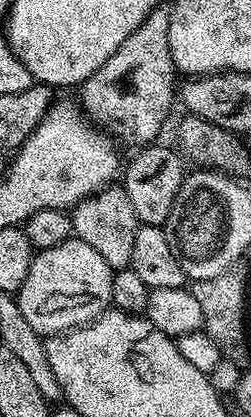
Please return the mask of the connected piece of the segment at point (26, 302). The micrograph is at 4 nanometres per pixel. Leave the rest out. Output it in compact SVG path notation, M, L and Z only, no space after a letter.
M72 235L57 247L40 249L29 263L29 275L21 283L17 300L21 315L25 315L29 327L40 335L65 333L95 321L112 308L113 270L87 243Z

